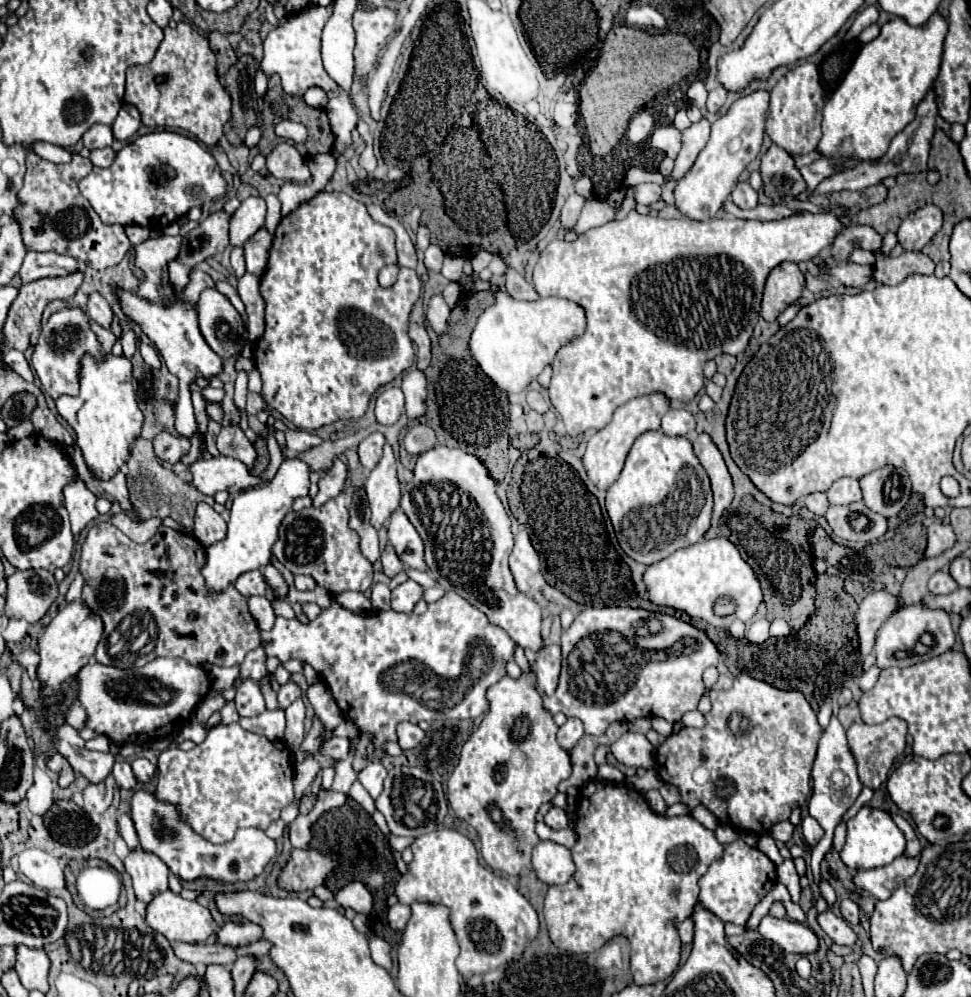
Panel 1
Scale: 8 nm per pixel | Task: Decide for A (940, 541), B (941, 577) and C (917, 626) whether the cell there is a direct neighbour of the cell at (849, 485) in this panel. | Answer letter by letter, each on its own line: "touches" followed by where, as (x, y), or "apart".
A: apart
B: apart
C: apart

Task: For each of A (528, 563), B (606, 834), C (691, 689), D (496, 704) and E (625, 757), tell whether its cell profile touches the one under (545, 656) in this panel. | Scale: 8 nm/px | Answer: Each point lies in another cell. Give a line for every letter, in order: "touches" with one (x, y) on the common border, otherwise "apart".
A: apart
B: apart
C: touches (559, 672)
D: touches (535, 683)
E: apart

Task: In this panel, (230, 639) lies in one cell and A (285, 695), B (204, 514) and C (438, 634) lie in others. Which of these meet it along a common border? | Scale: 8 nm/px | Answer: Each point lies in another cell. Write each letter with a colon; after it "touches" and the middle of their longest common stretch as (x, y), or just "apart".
A: apart
B: touches (197, 540)
C: touches (260, 638)

